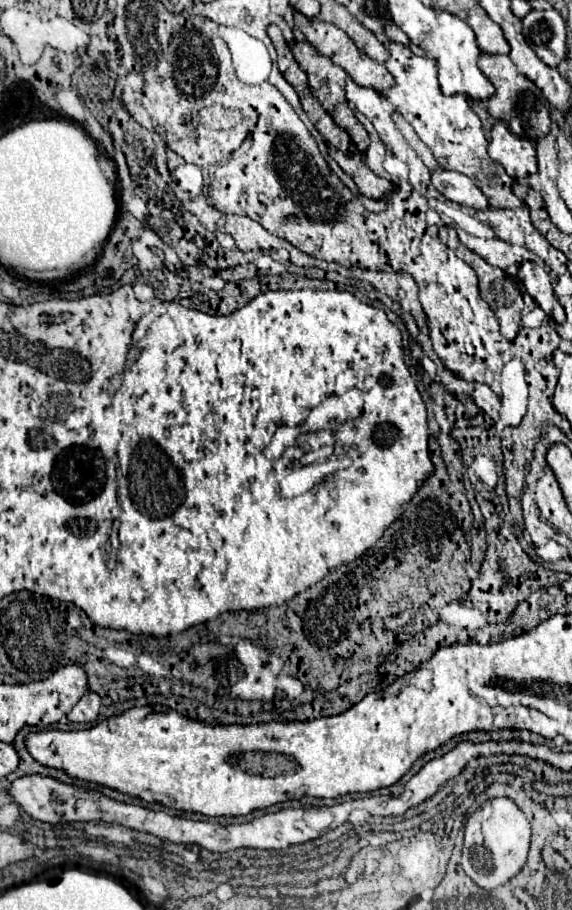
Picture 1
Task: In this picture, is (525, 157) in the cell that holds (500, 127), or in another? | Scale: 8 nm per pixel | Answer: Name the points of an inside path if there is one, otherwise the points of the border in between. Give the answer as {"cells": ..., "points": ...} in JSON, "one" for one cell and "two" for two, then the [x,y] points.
{"cells":"one","points":[[500,154]]}

